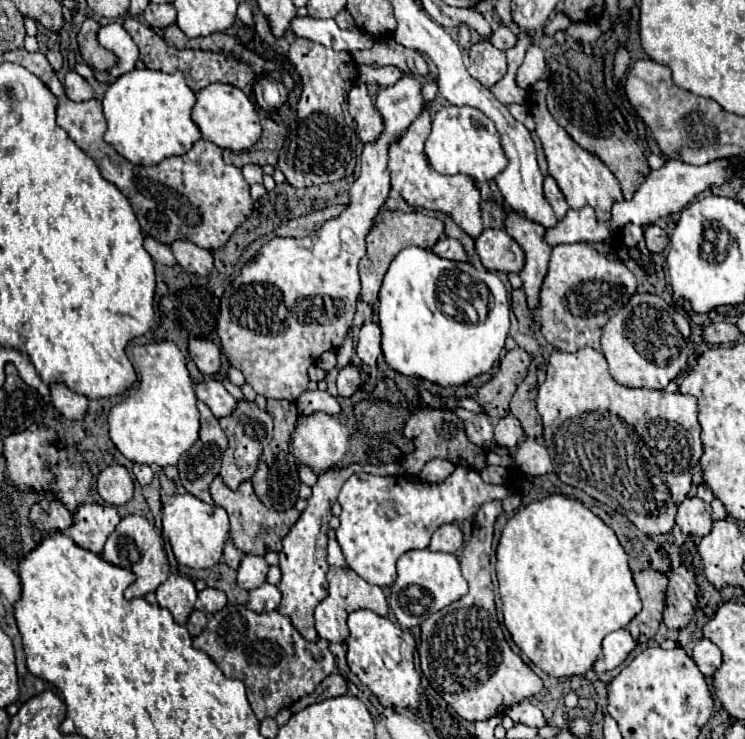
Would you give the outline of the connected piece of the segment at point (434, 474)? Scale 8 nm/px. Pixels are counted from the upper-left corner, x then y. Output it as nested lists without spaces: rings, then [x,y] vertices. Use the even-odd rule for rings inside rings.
[[[431,460],[425,464],[425,468],[421,470],[421,480],[427,484],[439,484],[443,482],[451,472],[455,470],[455,466],[449,460]]]

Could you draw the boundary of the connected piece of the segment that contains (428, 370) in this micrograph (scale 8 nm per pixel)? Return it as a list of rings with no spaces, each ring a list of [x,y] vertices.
[[[415,246],[401,250],[389,264],[379,292],[379,326],[387,364],[403,376],[425,378],[439,386],[459,386],[489,372],[510,329],[510,302],[507,306],[495,298],[491,280],[483,284],[469,262],[445,260]]]

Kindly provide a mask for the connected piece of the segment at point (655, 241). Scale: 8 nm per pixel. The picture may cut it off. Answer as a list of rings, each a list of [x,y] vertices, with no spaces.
[[[651,224],[651,226],[645,228],[645,242],[647,242],[649,252],[663,252],[667,248],[669,236],[657,224]]]

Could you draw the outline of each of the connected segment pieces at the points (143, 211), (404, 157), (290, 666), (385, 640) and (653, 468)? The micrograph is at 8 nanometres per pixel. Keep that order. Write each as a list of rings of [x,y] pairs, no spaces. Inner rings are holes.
[[[25,48],[21,50],[8,51],[8,62],[21,64],[23,68],[27,68],[29,72],[33,72],[37,78],[43,80],[43,84],[53,92],[53,96],[57,98],[57,124],[69,134],[69,138],[87,154],[91,156],[95,162],[97,162],[97,168],[99,172],[103,174],[105,180],[109,180],[111,184],[115,184],[121,194],[129,200],[139,224],[141,224],[141,230],[155,238],[157,242],[169,246],[171,242],[175,240],[187,240],[187,242],[193,242],[197,244],[199,248],[203,250],[209,250],[209,252],[215,252],[217,248],[223,248],[227,244],[227,240],[231,238],[231,234],[237,230],[237,226],[241,226],[247,216],[253,212],[253,200],[249,196],[249,184],[243,180],[243,174],[241,174],[241,168],[233,166],[233,164],[225,164],[223,158],[221,158],[221,148],[213,142],[207,142],[207,140],[199,140],[195,142],[195,146],[183,154],[183,156],[173,156],[173,158],[167,158],[163,160],[161,164],[157,166],[141,166],[141,164],[133,164],[129,160],[125,160],[123,156],[119,156],[105,140],[103,140],[103,134],[105,134],[105,116],[103,116],[103,106],[99,100],[87,100],[87,104],[83,102],[73,102],[65,96],[65,90],[63,90],[63,84],[57,80],[53,68],[49,66],[47,58],[41,54],[41,52],[27,52]]]
[[[429,78],[425,84],[425,108],[423,112],[415,118],[415,122],[407,128],[407,132],[391,146],[389,150],[389,172],[391,172],[391,188],[395,192],[401,194],[401,198],[415,208],[425,208],[425,210],[437,210],[443,212],[447,216],[451,216],[459,228],[463,228],[463,232],[467,232],[471,238],[477,238],[483,232],[483,224],[481,224],[481,192],[475,184],[475,180],[471,180],[471,176],[463,176],[463,174],[455,174],[455,176],[443,176],[439,172],[435,172],[433,168],[429,168],[429,160],[425,156],[425,140],[431,132],[431,116],[429,116],[429,106],[435,100],[439,92],[437,80]]]
[[[227,604],[215,612],[203,632],[193,638],[193,646],[203,650],[225,676],[237,678],[247,688],[249,704],[259,720],[277,716],[283,706],[311,694],[317,684],[335,670],[335,658],[329,650],[319,650],[315,642],[307,642],[277,610],[255,614],[245,606]]]
[[[371,610],[351,612],[349,618],[347,618],[347,624],[349,624],[349,630],[351,630],[351,636],[347,640],[347,664],[349,664],[351,672],[379,698],[381,706],[389,706],[389,708],[393,708],[393,706],[397,706],[397,708],[417,708],[420,703],[419,685],[421,676],[415,670],[415,664],[413,664],[415,640],[409,634],[409,630],[403,630],[401,626],[393,624],[389,618],[377,616]]]
[[[555,350],[549,356],[545,382],[537,392],[537,412],[543,420],[543,446],[553,458],[553,470],[561,482],[583,490],[615,512],[621,510],[621,514],[647,536],[665,534],[675,526],[677,504],[685,500],[691,488],[691,468],[703,456],[695,396],[649,388],[625,388],[611,378],[607,360],[599,350]]]

